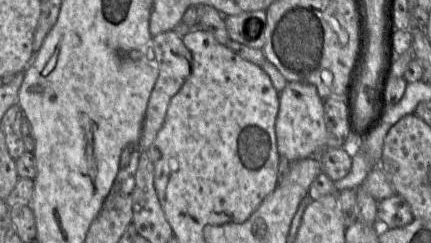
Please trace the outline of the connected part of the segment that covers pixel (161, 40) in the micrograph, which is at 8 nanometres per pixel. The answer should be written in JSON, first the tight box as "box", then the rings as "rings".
{"box":[136,30,192,152],"rings":[[[173,30],[152,37],[151,60],[156,60],[159,75],[150,94],[140,139],[136,145],[141,152],[147,152],[161,129],[171,98],[179,92],[192,71],[192,55],[183,43],[182,36]]]}

